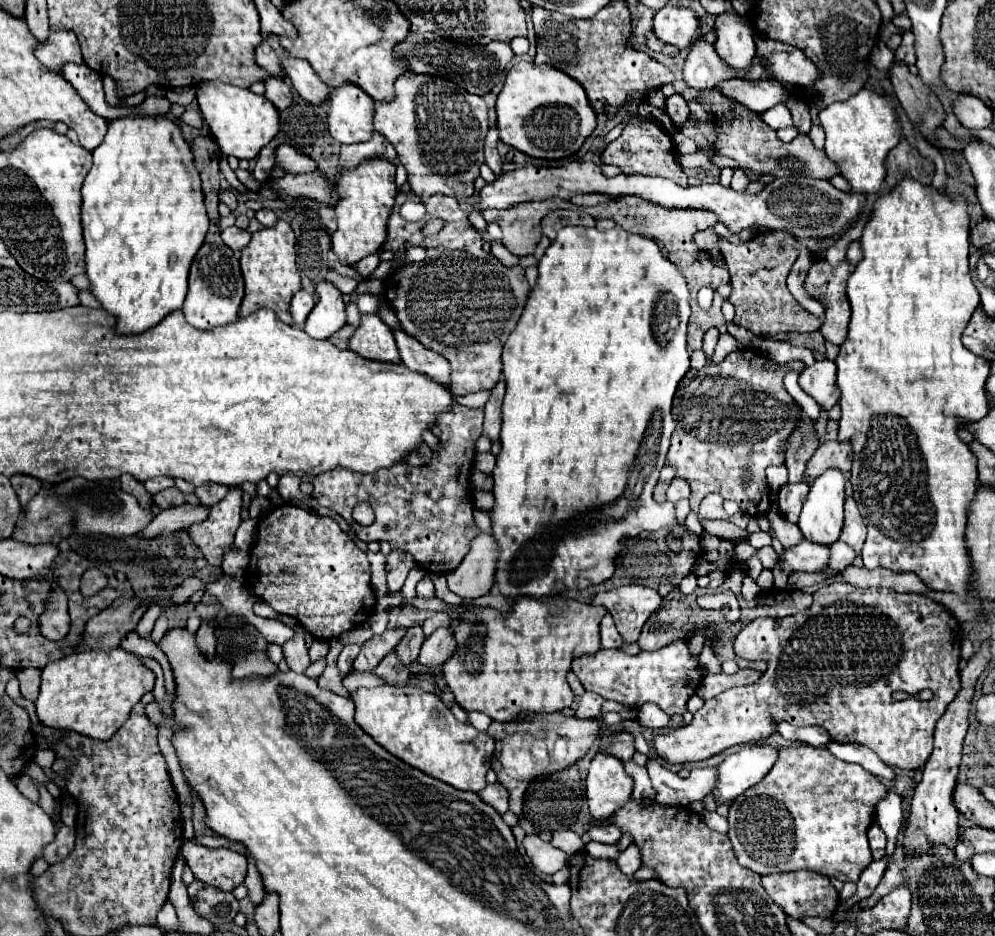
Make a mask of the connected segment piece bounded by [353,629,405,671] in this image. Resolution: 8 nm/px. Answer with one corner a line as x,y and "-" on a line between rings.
387,629
381,635
375,635
373,639
365,641
361,645
361,653
359,657
353,661
353,669
355,671
373,671
379,661
397,647
397,643
401,641
401,637
405,635
405,629

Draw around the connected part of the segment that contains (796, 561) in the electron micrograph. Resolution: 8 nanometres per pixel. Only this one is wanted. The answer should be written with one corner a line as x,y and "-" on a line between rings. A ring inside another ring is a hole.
801,541
801,543
785,549
783,557
773,567
775,587
785,589
787,579
789,579
791,573
797,573
797,571
807,571
807,573
821,571
827,561
829,561
829,547
817,547
815,543

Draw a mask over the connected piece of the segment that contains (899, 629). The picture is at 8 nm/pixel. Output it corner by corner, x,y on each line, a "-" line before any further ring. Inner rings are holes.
837,581
831,585
821,587
815,595
813,595
813,607
793,615
793,617
785,617
785,619
773,619
773,617
759,617
755,621
751,621
747,627
743,627
743,631
735,637
734,652
747,661
767,661
767,671
761,675
761,679
753,685
745,685
745,687
733,687
729,691
719,693
717,697
709,699
703,703
703,707
699,711
695,711
693,721
685,727
679,727
667,735
657,735
653,739
653,749
657,753
657,757
669,761
669,763
687,763
687,761
703,761
709,759
721,751
725,751
727,747
733,745
741,745
741,743
751,743
751,741
765,741
777,727
779,721
789,721
791,725
821,725
829,731
833,741
839,743
857,743
863,747
869,747
871,751
875,751
879,755
879,759
883,763
887,763
889,767
897,767
897,769
905,769
905,771
915,771
921,769
933,749
933,727
937,723
937,719
945,713
947,705
955,699
957,691
959,691
959,661
961,661
961,639
963,639
963,631
959,621
937,601
933,601
927,595
917,595
917,593
897,593
893,589
859,589
853,587
849,583
-
901,689
901,691
921,691
921,689
931,689
933,691
933,699
931,701
917,701
917,699
907,699
907,701
891,701
891,691

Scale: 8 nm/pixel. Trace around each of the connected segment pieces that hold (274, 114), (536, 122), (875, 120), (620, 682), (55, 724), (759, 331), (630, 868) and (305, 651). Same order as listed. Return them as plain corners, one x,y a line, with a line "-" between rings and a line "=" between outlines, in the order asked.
205,81
197,87
197,101
201,107
203,119
207,121
209,129
211,129
211,135
215,137
221,153
225,153
225,155
235,155
237,159
251,161
259,155
261,147
267,145
279,133
279,111
273,107
273,103
269,103
269,99
265,99
263,95
255,95
249,89
221,83
221,81
=
519,61
507,73
505,85
497,97
497,129
499,129
499,137
503,143
515,147
517,151
521,151
529,157
565,159
565,157
575,155
581,149
581,145
593,133
595,127
597,127
595,111
593,111
589,99
585,99
583,87
575,79
569,79
569,75
565,75
549,65
535,67
533,63
525,63
525,61
=
871,89
859,91
845,103
833,103
819,111
821,125
825,129
825,151
833,163
841,167
841,175
851,183
857,193
877,193
887,175
887,155
895,149
903,137
901,123
895,111
895,101
877,95
=
677,641
659,651
641,651
639,655
609,649
609,665
573,665
573,673
579,677
585,691
593,691
603,699
613,699
629,707
641,707
651,701
667,715
683,715
687,711
687,699
697,691
703,677
699,661
689,655
689,645
685,641
=
125,649
113,651
81,651
71,653
43,669
41,691
35,701
37,717
53,729
71,729
81,735
107,741
127,721
139,699
153,691
155,675
133,653
=
781,231
763,233
743,245
733,245
727,239
719,241
725,265
731,275
731,297
729,301
735,307
735,325
743,325
755,335
777,335
787,331
819,331
825,317
815,317
805,311
797,299
787,289
787,275
797,259
797,251
793,247
795,237
789,237
=
631,843
617,859
617,865
619,869
625,873
625,875
633,875
635,871
641,869
641,853
639,853
639,847
635,847
635,843
=
299,627
299,629
295,629
295,637
283,645
283,655
285,655
291,671
305,673
305,669
311,665
309,647
313,641
315,641
313,635
307,633
303,627

